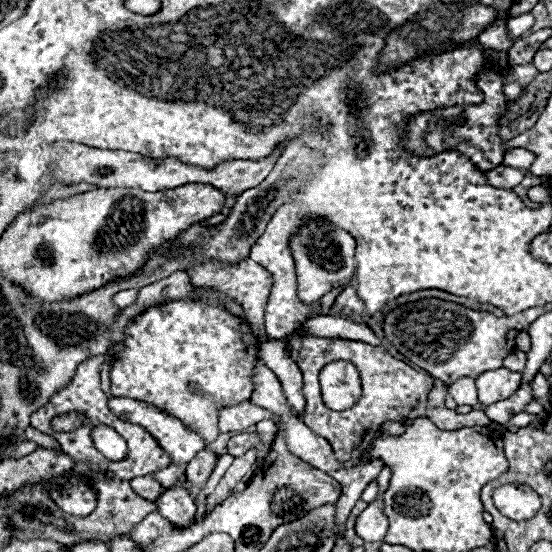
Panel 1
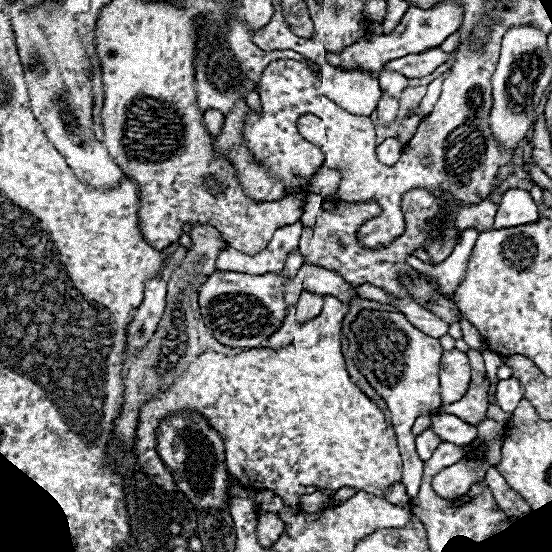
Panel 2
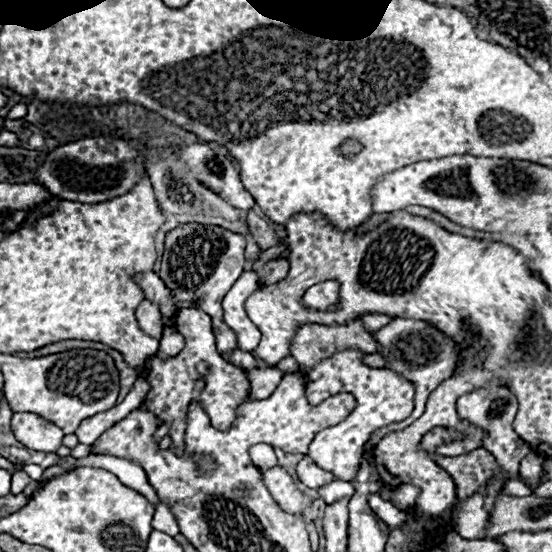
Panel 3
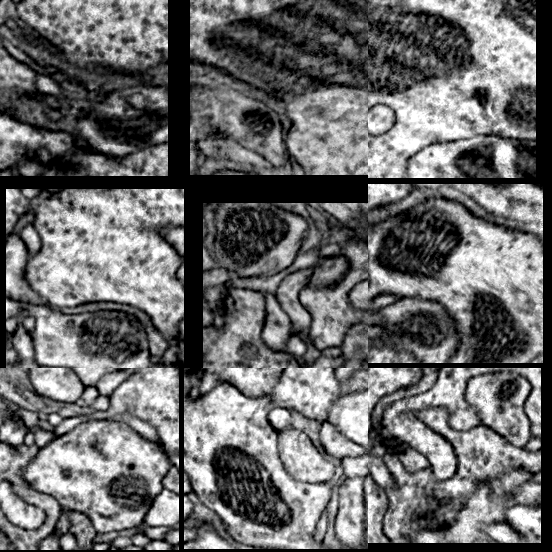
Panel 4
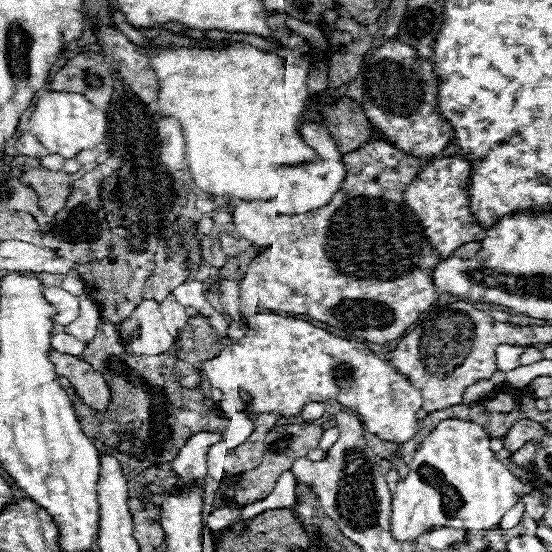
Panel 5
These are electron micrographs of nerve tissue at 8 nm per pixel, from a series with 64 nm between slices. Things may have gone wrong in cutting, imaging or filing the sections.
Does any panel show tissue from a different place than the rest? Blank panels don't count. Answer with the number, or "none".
5

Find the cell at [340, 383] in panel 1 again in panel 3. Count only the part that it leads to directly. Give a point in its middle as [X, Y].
[229, 515]

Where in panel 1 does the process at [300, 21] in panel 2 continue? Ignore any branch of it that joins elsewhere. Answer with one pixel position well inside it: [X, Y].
[69, 422]

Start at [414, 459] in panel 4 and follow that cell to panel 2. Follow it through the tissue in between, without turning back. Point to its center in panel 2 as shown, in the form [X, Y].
[376, 8]

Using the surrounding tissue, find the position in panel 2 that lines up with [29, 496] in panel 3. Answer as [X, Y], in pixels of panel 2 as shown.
[514, 356]

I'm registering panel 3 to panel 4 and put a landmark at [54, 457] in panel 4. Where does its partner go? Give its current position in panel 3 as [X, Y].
[42, 508]

